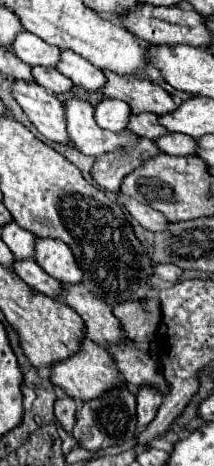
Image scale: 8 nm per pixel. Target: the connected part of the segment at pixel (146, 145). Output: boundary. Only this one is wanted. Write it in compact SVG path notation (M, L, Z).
M141 137L133 149L117 149L113 153L103 153L97 157L91 167L91 177L103 191L119 193L119 183L125 173L131 173L157 153L157 145L151 139Z

